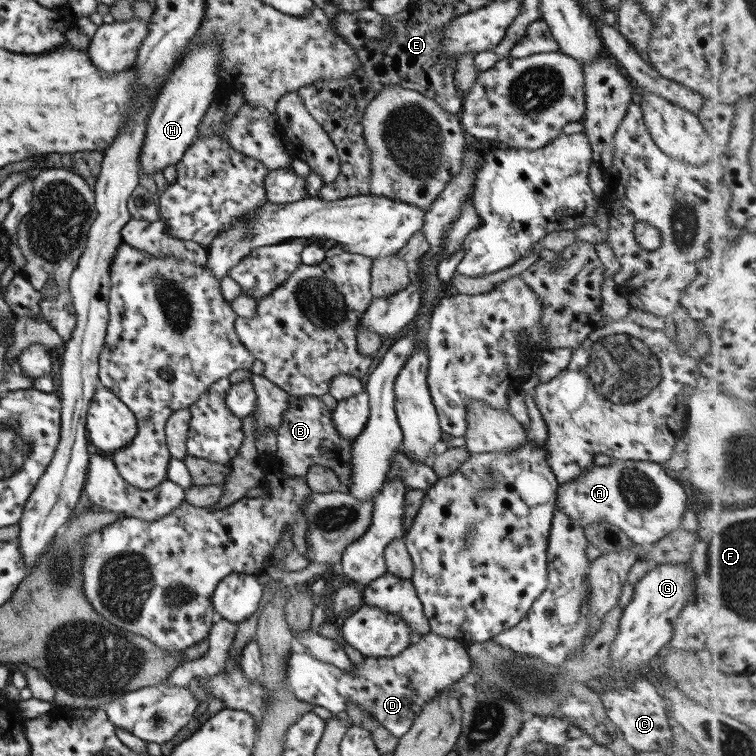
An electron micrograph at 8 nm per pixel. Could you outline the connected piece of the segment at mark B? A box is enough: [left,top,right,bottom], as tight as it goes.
[271,396,351,493]

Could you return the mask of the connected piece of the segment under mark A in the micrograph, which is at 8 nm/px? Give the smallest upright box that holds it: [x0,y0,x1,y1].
[556,460,693,548]

